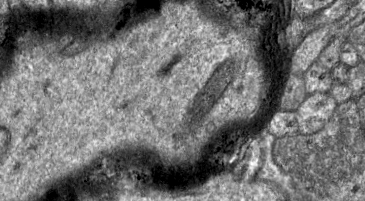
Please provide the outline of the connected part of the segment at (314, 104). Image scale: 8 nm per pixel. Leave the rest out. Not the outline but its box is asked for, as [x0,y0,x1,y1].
[296,93,338,135]

